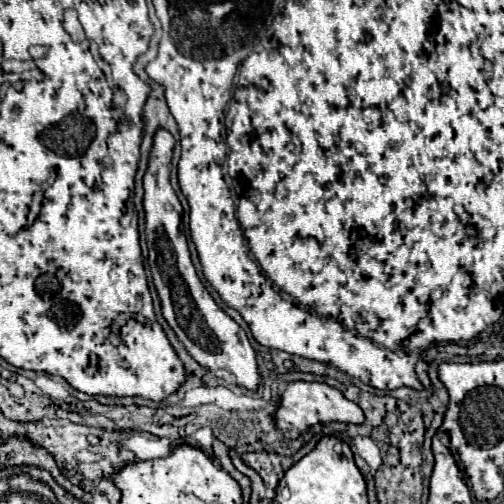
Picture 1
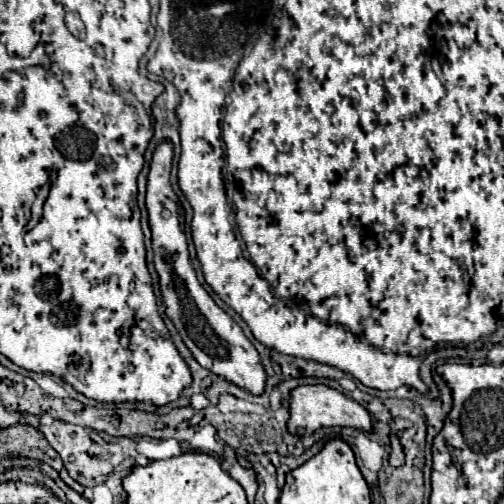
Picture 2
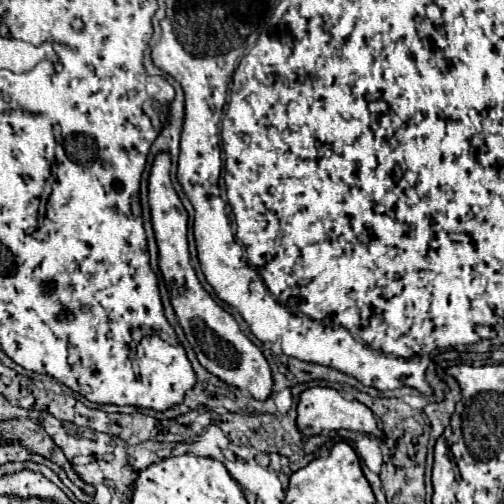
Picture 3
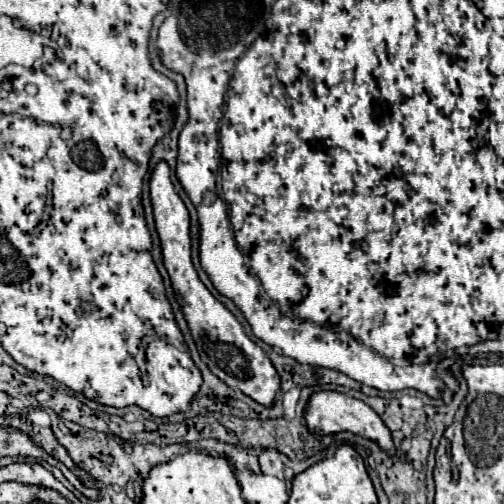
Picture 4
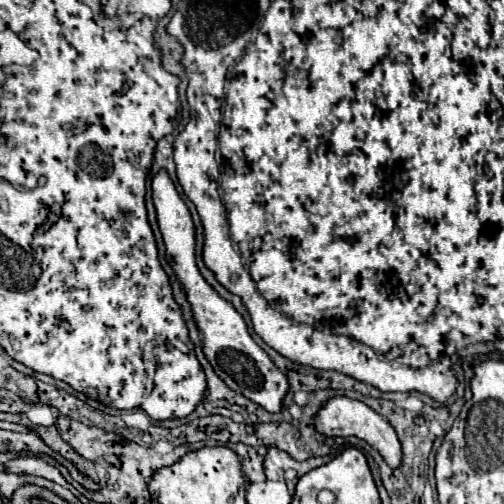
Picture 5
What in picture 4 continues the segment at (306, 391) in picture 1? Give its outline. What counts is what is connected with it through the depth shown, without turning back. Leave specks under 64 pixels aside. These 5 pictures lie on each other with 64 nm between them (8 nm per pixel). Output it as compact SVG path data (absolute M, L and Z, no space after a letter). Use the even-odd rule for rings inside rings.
M320 390L320 392L312 392L308 398L308 404L304 408L304 420L306 420L306 428L312 434L336 434L336 432L352 432L370 440L376 440L380 444L380 448L384 448L388 454L394 454L394 444L392 444L392 436L390 430L384 426L384 422L380 420L380 416L362 400L356 398L346 398L340 392L332 392L332 390Z

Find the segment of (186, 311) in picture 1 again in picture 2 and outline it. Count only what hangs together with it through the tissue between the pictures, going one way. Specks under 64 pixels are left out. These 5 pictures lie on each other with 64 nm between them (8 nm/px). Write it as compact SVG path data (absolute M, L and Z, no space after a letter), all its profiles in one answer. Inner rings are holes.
M166 138L156 146L148 182L146 182L146 210L148 222L152 230L152 252L154 252L154 268L160 278L160 292L166 306L166 316L176 326L184 344L194 354L196 362L206 370L224 376L232 384L248 390L250 394L262 394L266 372L262 368L260 356L252 342L244 336L242 328L216 306L212 296L198 282L192 262L188 258L186 236L180 228L180 202L170 184L170 166L172 166L172 142Z

